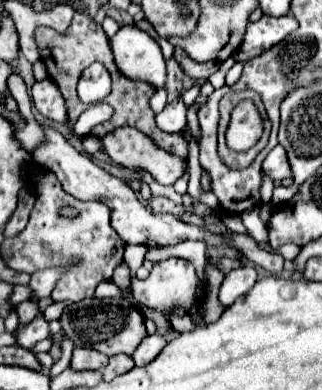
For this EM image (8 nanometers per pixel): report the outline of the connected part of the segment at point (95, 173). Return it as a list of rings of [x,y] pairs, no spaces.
[[[42,125],[44,131],[44,143],[40,143],[34,151],[30,151],[32,159],[40,165],[44,165],[46,169],[50,169],[58,181],[62,183],[62,187],[74,195],[76,199],[84,199],[84,201],[104,201],[110,211],[112,211],[112,229],[120,235],[120,239],[124,243],[136,243],[136,245],[148,245],[148,247],[164,247],[164,245],[178,245],[184,239],[202,239],[208,247],[232,247],[236,251],[240,251],[246,259],[250,259],[252,263],[264,267],[270,273],[280,273],[284,269],[284,257],[278,253],[270,253],[258,247],[258,243],[254,239],[250,239],[248,235],[238,235],[228,231],[226,235],[218,235],[212,233],[204,227],[198,227],[194,223],[184,223],[180,219],[176,219],[170,213],[160,213],[154,215],[150,211],[148,205],[144,205],[134,191],[118,177],[106,173],[102,167],[98,167],[92,159],[88,159],[86,155],[82,155],[80,151],[76,151],[60,131]]]

